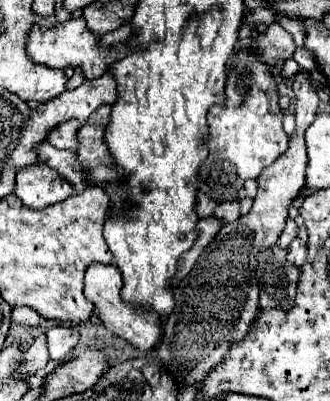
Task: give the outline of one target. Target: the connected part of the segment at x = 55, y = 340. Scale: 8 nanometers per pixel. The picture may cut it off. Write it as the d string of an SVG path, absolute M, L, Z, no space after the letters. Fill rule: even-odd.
M73 325L67 327L51 327L47 331L47 347L49 347L49 357L55 361L65 361L65 357L73 351L73 347L79 341L79 331Z

